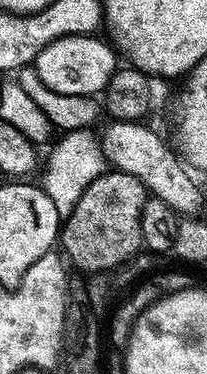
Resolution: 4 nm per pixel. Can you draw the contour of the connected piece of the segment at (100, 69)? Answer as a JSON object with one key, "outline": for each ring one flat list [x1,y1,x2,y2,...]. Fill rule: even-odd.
{"outline":[[97,35,56,38,34,60,33,66,48,89,58,94,97,97,105,93,112,74,120,67,120,56]]}

